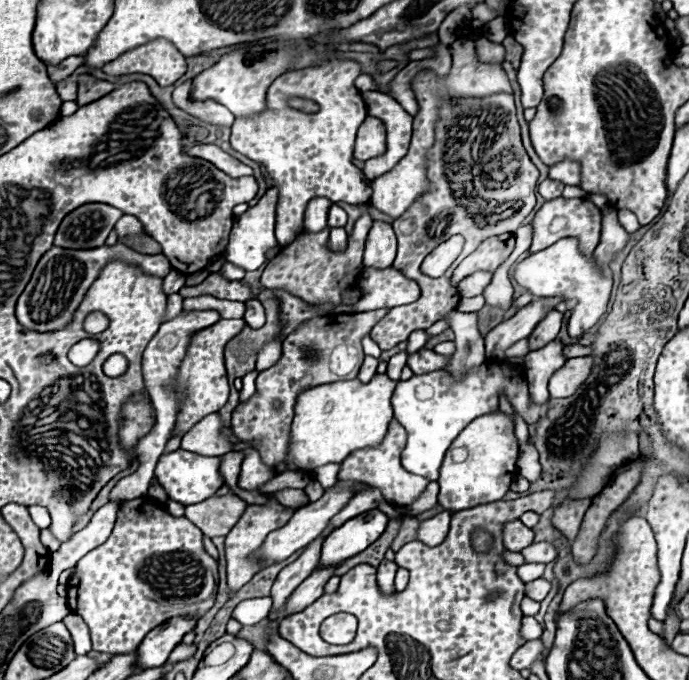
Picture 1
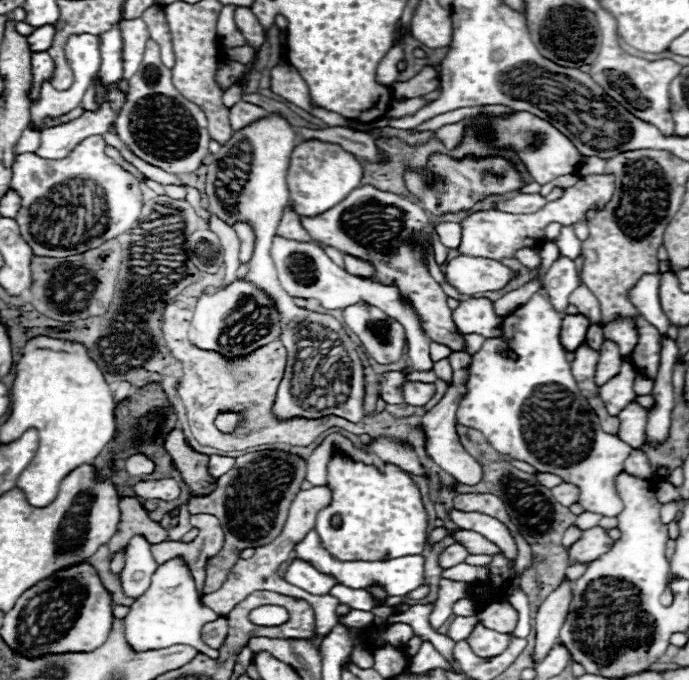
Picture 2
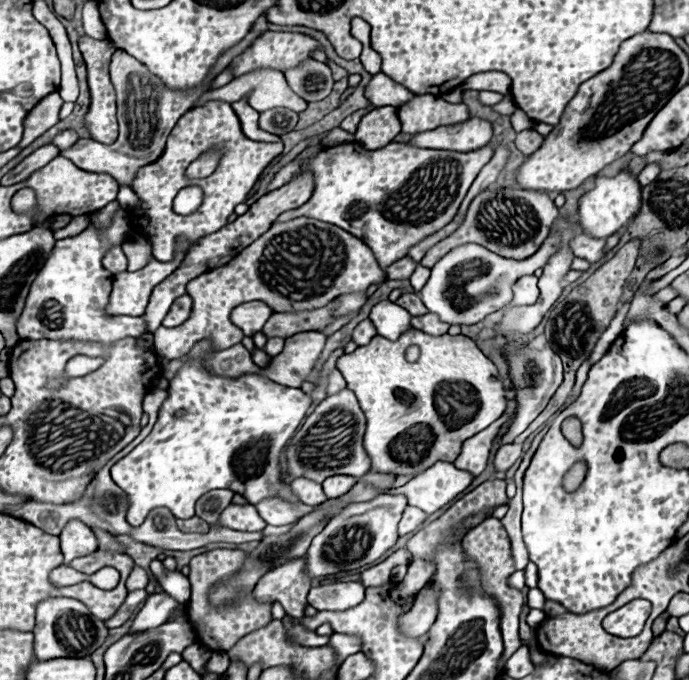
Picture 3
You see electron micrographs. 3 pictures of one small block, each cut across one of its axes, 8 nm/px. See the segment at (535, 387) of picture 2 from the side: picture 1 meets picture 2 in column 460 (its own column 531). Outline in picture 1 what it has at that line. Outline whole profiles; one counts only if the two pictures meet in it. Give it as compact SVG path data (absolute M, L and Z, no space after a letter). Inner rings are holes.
M488 358L478 368L468 370L460 380L454 380L454 376L444 370L412 376L410 380L400 380L392 394L392 406L394 406L394 418L406 430L406 446L402 448L400 456L402 466L412 474L428 478L430 482L438 480L444 454L450 448L452 440L474 418L496 412L498 396L506 396L514 412L526 424L536 424L548 412L548 402L534 404L530 400L524 368L508 364L506 360Z

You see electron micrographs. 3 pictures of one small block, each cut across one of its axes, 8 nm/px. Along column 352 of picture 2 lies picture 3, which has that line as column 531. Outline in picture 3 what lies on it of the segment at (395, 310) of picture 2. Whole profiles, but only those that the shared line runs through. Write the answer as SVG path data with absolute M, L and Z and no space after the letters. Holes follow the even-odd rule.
M526 276L526 278L520 278L516 284L514 284L514 298L510 302L510 306L516 306L516 304L534 304L538 300L538 278L536 276Z

